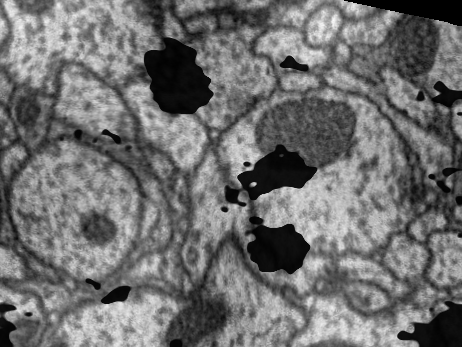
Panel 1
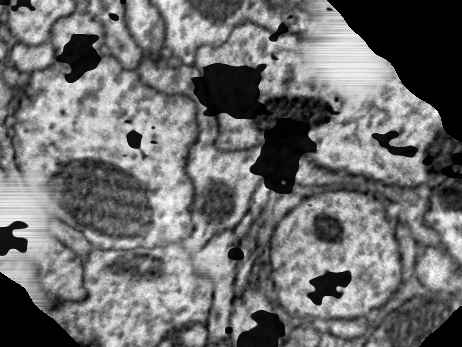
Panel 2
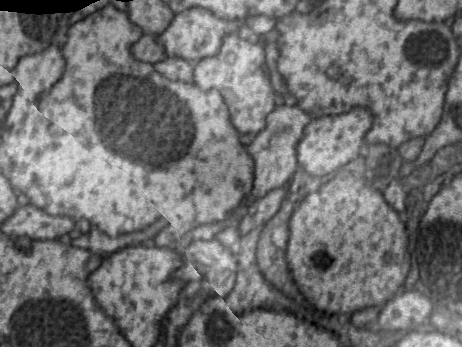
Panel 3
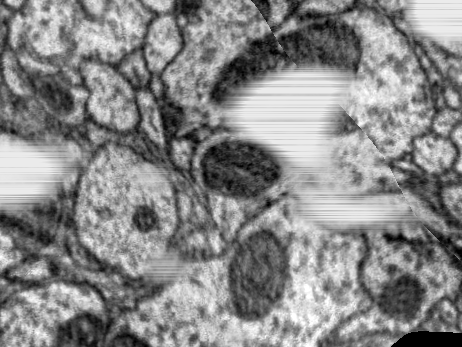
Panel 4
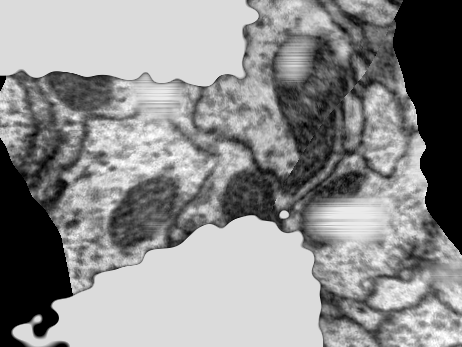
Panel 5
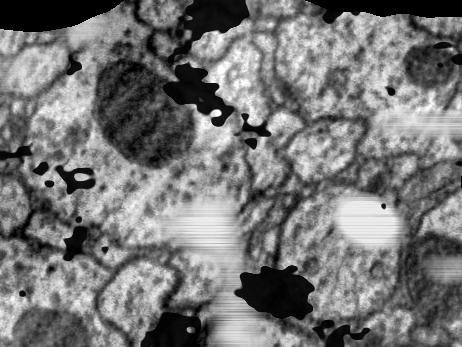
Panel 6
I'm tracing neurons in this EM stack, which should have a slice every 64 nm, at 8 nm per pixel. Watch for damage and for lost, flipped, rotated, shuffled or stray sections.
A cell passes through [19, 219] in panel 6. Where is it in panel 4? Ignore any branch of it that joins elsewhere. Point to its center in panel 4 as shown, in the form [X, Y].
[434, 154]

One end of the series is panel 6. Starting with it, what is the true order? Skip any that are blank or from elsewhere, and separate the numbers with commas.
6, 3, 1, 2, 5, 4

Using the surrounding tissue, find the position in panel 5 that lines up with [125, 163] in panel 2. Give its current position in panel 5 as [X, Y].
[268, 93]

